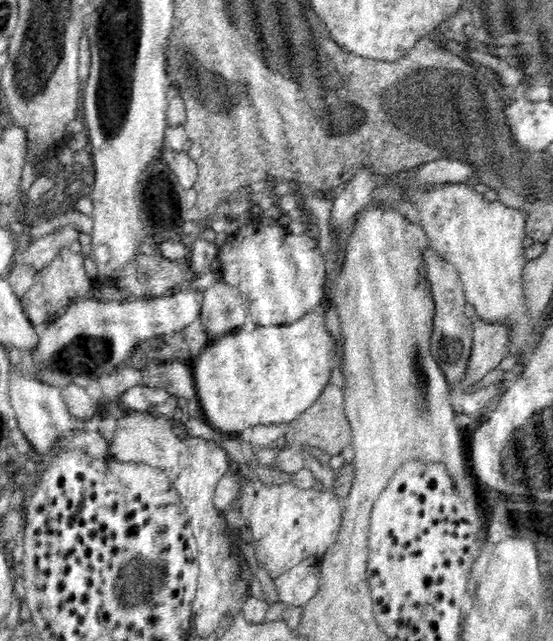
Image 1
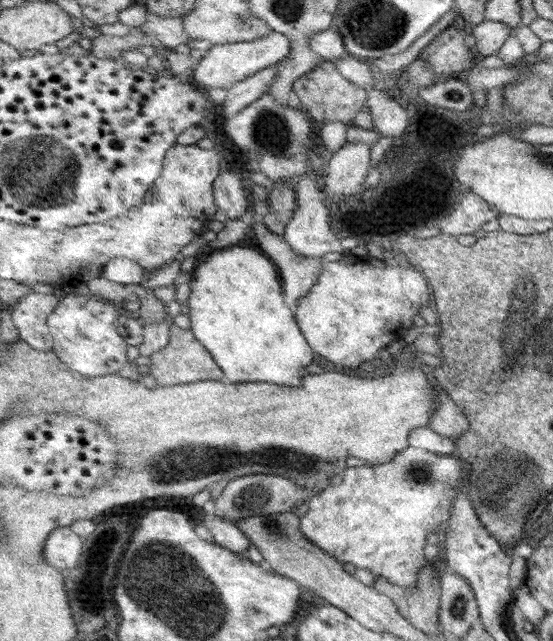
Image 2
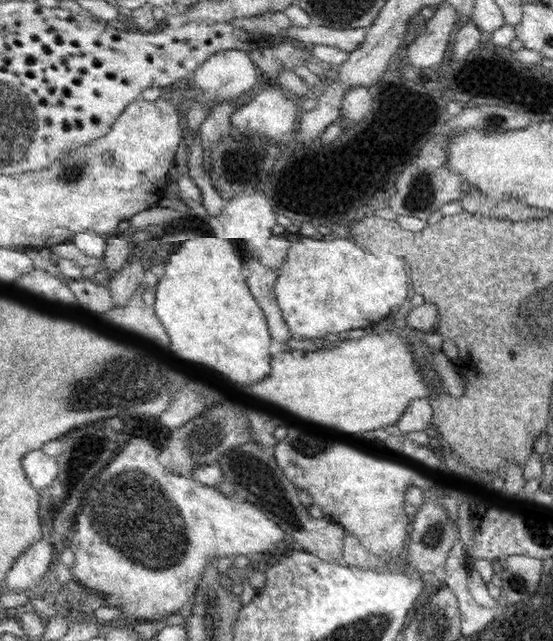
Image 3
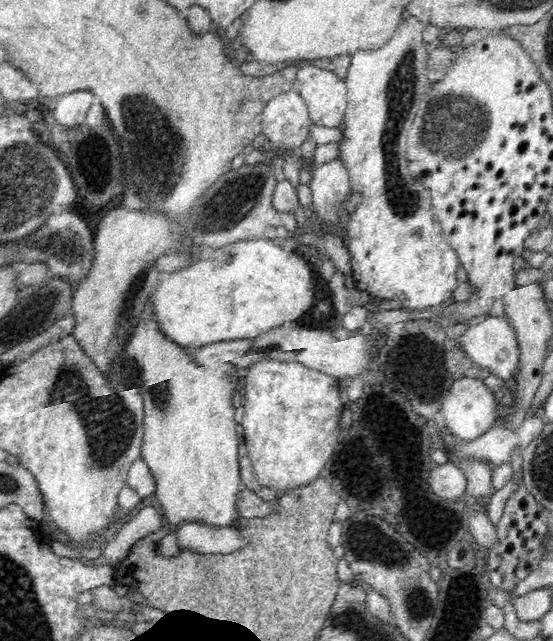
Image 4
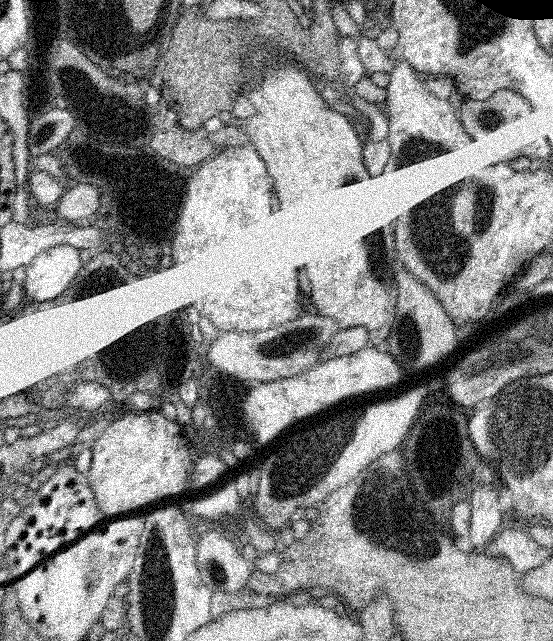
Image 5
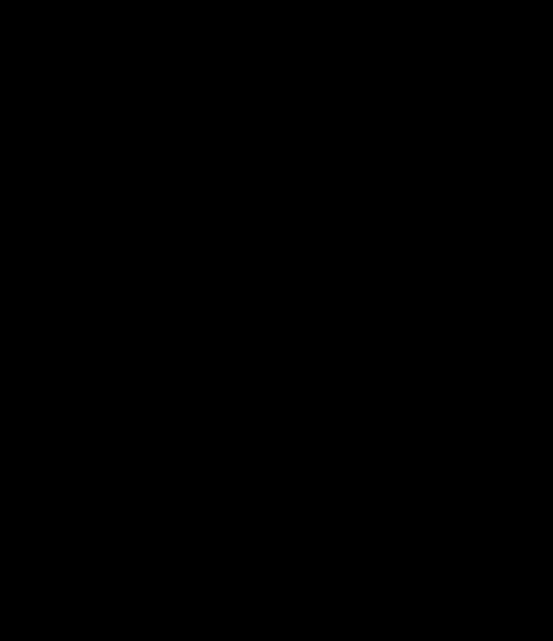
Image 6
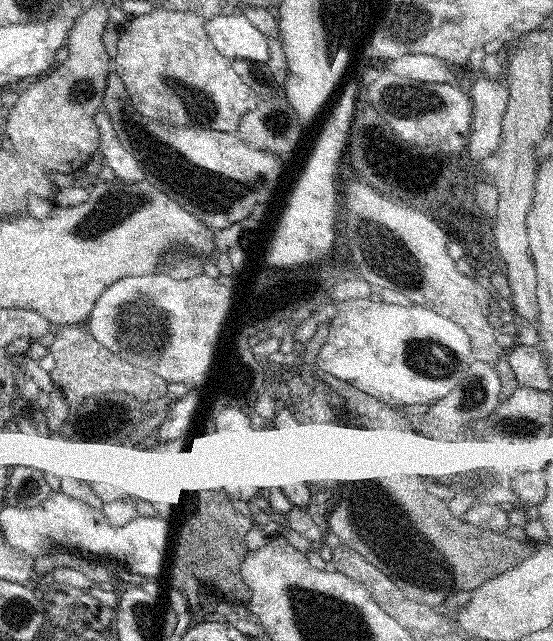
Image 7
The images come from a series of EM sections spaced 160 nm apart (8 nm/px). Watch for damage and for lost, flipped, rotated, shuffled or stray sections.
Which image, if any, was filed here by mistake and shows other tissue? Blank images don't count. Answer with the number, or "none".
none

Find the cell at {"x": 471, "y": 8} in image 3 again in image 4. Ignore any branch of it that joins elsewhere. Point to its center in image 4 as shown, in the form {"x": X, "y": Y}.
{"x": 547, "y": 576}

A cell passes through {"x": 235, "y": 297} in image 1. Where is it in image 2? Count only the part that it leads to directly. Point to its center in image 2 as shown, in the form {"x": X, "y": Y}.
{"x": 300, "y": 274}

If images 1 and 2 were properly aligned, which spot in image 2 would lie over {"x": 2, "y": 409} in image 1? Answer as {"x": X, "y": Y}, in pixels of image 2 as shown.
{"x": 217, "y": 41}

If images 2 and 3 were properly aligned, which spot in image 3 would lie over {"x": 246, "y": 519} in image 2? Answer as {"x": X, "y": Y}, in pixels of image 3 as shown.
{"x": 210, "y": 447}

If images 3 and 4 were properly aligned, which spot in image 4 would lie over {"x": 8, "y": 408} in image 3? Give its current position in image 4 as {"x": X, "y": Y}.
{"x": 138, "y": 63}

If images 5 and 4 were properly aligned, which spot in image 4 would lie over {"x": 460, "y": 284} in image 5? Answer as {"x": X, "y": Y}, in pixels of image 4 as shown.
{"x": 60, "y": 383}

